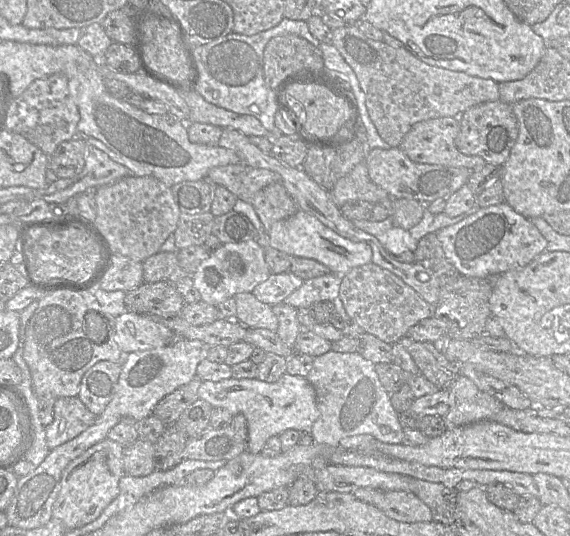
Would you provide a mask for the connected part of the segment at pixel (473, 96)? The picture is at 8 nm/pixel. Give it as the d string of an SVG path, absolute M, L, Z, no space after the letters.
M357 24L333 29L332 44L354 70L365 95L371 121L380 137L391 147L398 147L404 135L418 122L441 117L457 118L473 106L499 100L499 88L496 81L429 65L412 54L405 46L393 48L384 41L370 39L358 28Z

